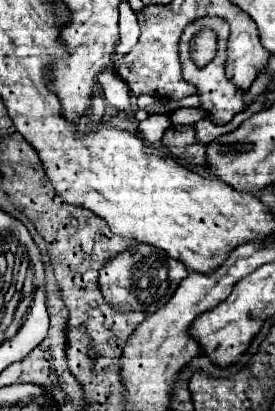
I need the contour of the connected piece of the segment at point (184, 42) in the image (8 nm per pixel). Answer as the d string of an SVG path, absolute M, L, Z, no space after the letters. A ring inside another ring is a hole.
M207 17L207 19L197 19L195 23L191 23L191 27L187 27L187 31L183 31L181 35L181 41L179 41L179 59L183 61L183 79L187 79L187 83L191 83L195 89L197 89L197 95L199 95L199 109L203 109L205 113L211 115L211 123L213 125L227 125L237 113L245 111L251 103L247 103L243 99L245 91L241 87L235 87L235 83L231 83L231 79L227 79L225 75L225 61L227 61L227 35L229 35L229 27L227 27L227 21L225 19L219 19L219 17ZM203 27L211 27L219 41L217 41L217 57L203 69L195 67L191 63L191 55L189 55L189 41L193 39L193 35L197 31L201 31Z

